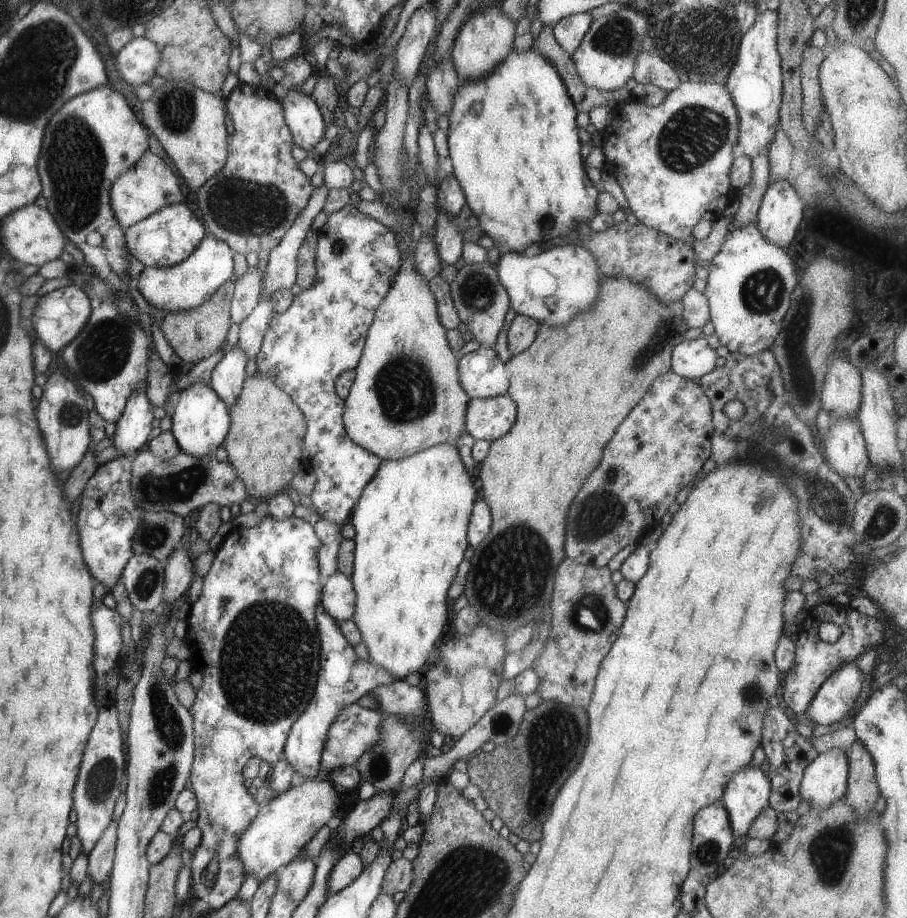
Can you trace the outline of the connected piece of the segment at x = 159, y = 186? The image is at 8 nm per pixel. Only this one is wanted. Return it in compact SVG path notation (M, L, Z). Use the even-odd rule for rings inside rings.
M145 152L133 166L117 176L110 188L109 200L113 218L121 228L126 229L168 204L182 203L183 196L177 176L161 160L157 162L155 154Z

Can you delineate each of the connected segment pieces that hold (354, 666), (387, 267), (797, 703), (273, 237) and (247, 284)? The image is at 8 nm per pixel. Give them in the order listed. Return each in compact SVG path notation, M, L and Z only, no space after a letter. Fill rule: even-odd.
M321 603L315 608L315 626L319 634L319 670L313 687L313 696L305 705L305 710L297 716L297 720L291 724L283 750L283 760L291 767L295 782L310 781L316 778L319 772L319 761L325 734L333 718L345 708L345 704L361 699L377 686L387 686L391 682L399 682L401 678L393 678L389 672L379 668L368 659L360 659L356 656L352 646L339 631L338 624L331 620L329 614L325 614Z
M349 203L332 212L327 216L323 226L317 230L314 260L316 273L311 288L292 296L291 304L285 312L271 312L261 348L256 356L257 374L273 376L273 384L288 394L304 416L306 433L301 446L301 468L315 475L310 506L317 511L321 519L337 524L339 528L346 524L345 519L353 510L365 484L377 472L381 459L346 436L342 423L344 399L337 396L334 382L338 374L357 366L375 309L389 290L389 278L397 274L400 261L395 235L383 224L359 212L355 205Z
M831 601L821 602L815 608L806 610L804 619L799 624L797 639L793 641L793 664L787 672L781 674L781 685L778 697L786 705L786 708L799 716L807 709L811 698L815 696L817 689L836 671L841 664L853 662L869 648L876 648L881 642L881 628L883 628L877 616L869 616L857 612L851 606L839 606ZM823 622L831 622L841 630L841 636L833 644L822 642L817 637L817 628Z
M239 82L224 103L233 124L233 134L229 136L229 144L226 144L227 154L221 170L197 190L197 215L204 223L207 234L225 242L234 253L246 255L252 250L256 253L271 250L299 216L301 209L305 208L314 187L291 157L291 132L285 124L283 108L270 90Z
M256 266L247 267L233 283L230 300L230 322L239 324L255 308L262 286L261 274Z

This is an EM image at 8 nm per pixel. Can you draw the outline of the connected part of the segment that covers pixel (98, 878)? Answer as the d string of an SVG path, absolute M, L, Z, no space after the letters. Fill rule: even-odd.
M109 820L105 832L101 832L93 850L87 854L87 875L92 885L101 885L112 871L117 825L115 820Z

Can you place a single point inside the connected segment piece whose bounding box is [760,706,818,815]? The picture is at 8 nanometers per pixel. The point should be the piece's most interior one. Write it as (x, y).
(787, 753)

